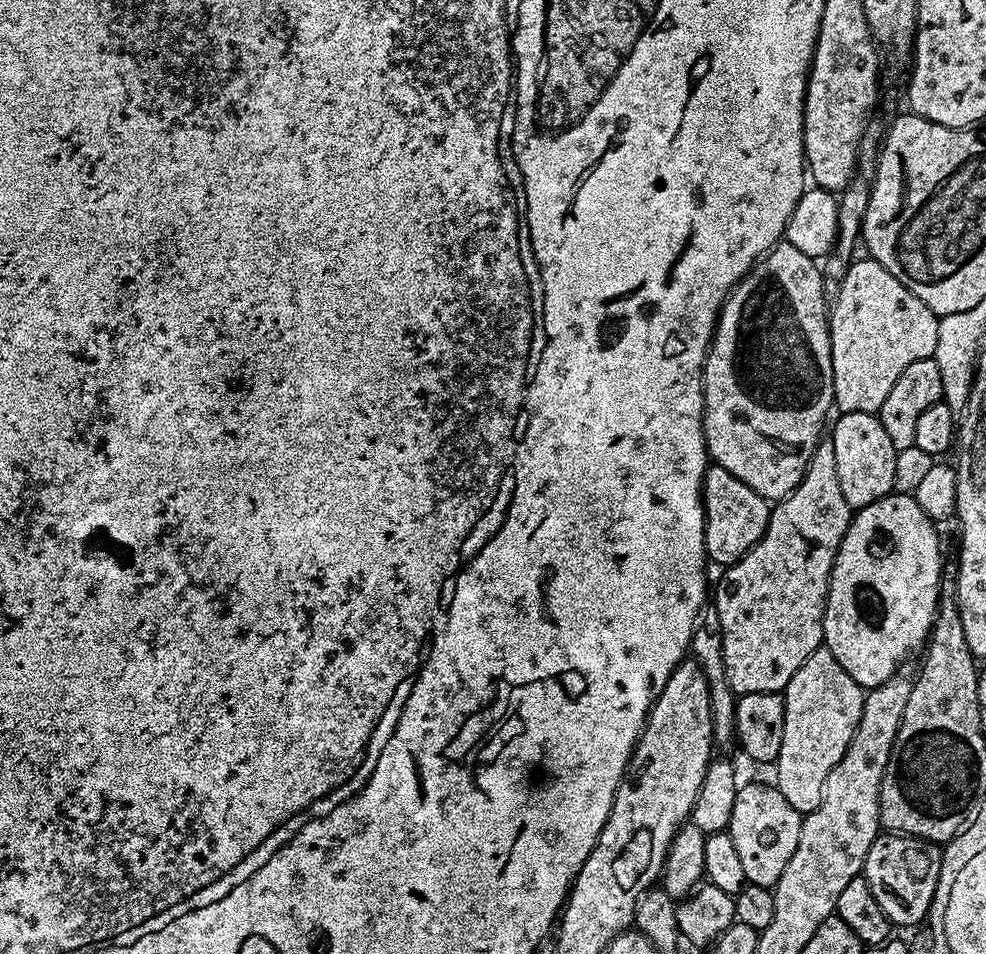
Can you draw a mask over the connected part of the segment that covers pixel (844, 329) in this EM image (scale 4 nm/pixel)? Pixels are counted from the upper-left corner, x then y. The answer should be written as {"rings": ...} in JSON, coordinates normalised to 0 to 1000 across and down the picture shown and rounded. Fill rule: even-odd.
{"rings":[[[883,270],[865,273],[842,323],[847,427],[853,433],[891,433],[911,392],[931,375],[948,374],[952,341],[949,328],[919,304],[903,283]]]}

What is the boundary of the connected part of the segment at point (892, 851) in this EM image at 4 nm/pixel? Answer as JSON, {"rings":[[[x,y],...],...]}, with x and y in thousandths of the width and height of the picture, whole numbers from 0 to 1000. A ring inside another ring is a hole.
{"rings":[[[898,871],[888,877],[882,895],[878,895],[874,917],[882,929],[882,937],[886,937],[890,950],[895,950],[895,958],[899,958],[902,970],[929,969],[932,964],[934,968],[940,961],[951,929],[954,896],[954,886],[929,876]]]}

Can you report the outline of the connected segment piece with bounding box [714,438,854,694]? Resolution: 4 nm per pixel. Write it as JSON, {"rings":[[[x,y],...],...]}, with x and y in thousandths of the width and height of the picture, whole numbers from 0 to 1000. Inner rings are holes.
{"rings":[[[833,459],[815,494],[811,508],[780,536],[777,560],[748,589],[733,596],[734,605],[724,612],[724,632],[732,652],[732,677],[736,711],[743,725],[789,725],[805,711],[809,698],[836,674],[836,633],[840,630],[840,607],[854,564],[866,535],[854,522],[846,463]]]}

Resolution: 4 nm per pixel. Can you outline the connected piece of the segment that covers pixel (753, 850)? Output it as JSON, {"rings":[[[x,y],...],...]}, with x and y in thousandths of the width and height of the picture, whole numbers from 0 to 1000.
{"rings":[[[752,821],[747,825],[744,853],[740,853],[736,871],[744,878],[758,926],[786,932],[789,920],[793,920],[793,912],[797,912],[801,899],[805,899],[805,891],[809,891],[813,851],[793,836],[790,825],[780,822]]]}

